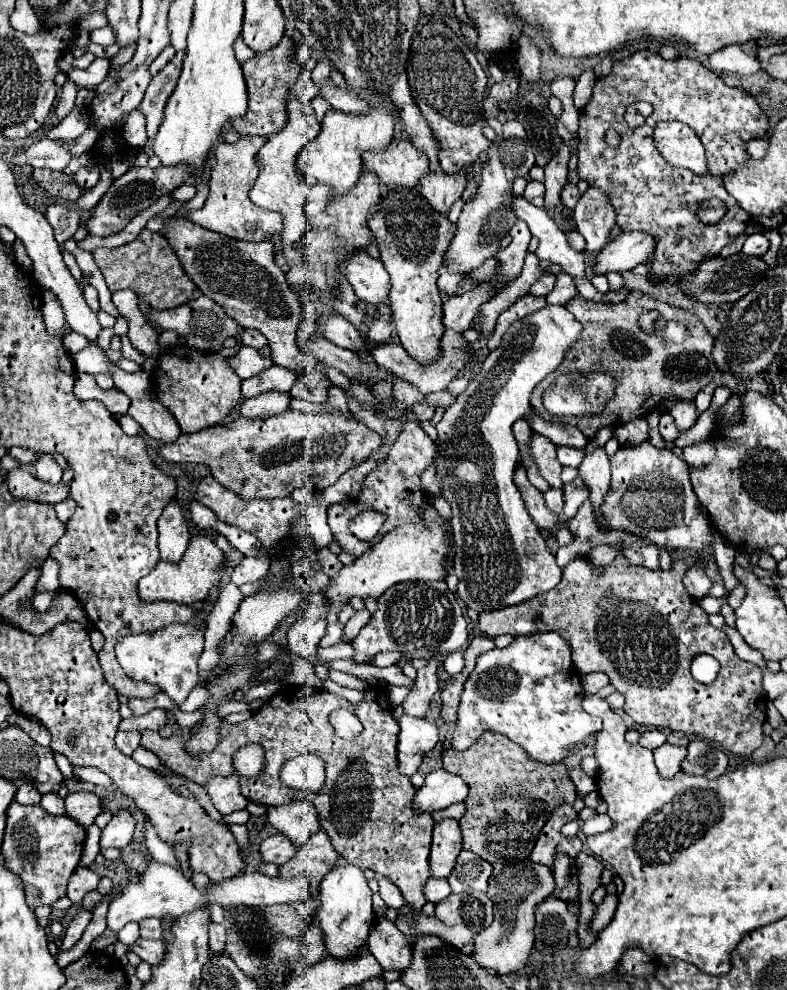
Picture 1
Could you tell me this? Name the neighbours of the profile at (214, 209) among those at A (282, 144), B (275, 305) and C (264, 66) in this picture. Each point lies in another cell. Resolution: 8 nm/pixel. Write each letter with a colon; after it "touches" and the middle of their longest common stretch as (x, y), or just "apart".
A: touches (262, 207)
B: touches (223, 234)
C: touches (255, 134)

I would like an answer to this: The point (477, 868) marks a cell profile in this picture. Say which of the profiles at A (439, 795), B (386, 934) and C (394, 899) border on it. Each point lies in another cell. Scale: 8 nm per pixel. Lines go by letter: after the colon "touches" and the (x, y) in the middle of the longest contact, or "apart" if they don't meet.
A: apart
B: apart
C: apart

